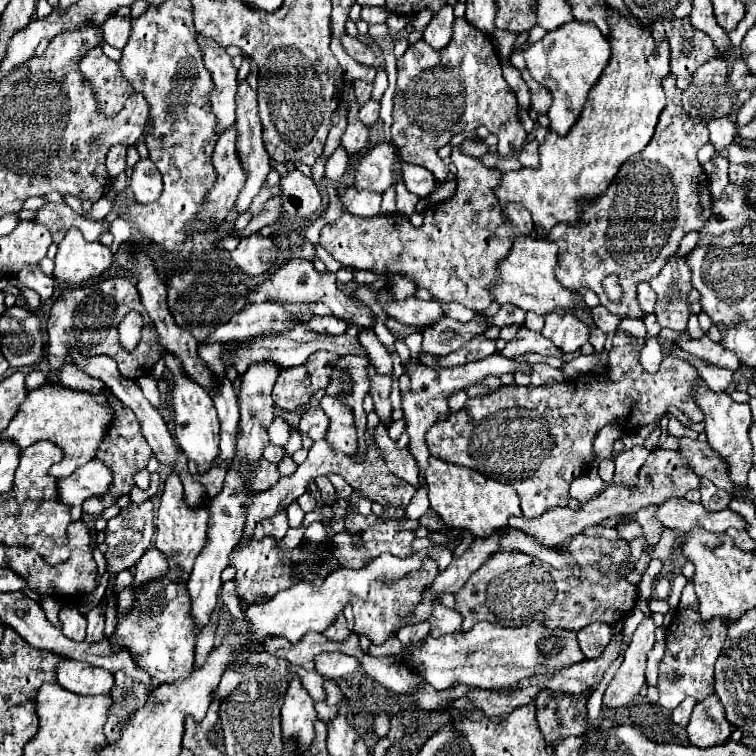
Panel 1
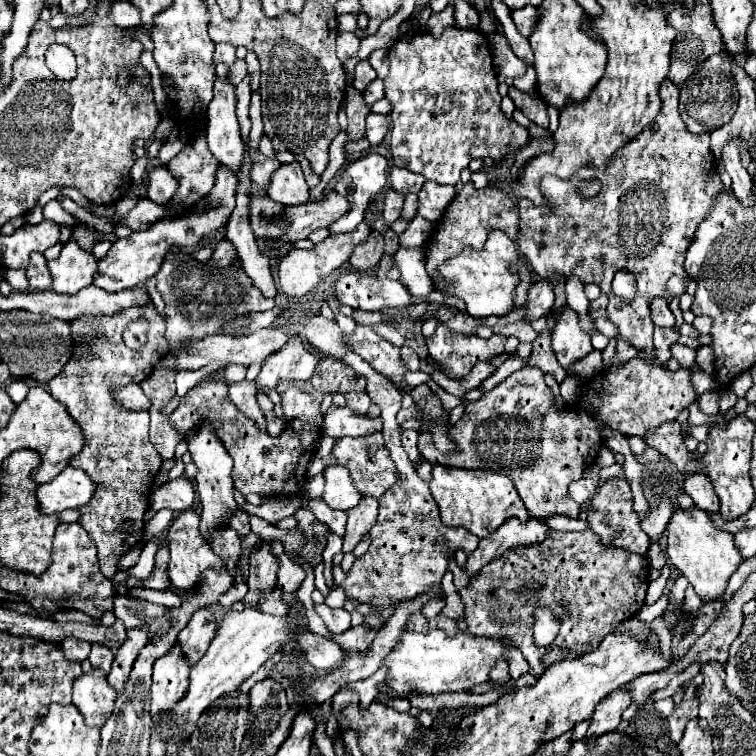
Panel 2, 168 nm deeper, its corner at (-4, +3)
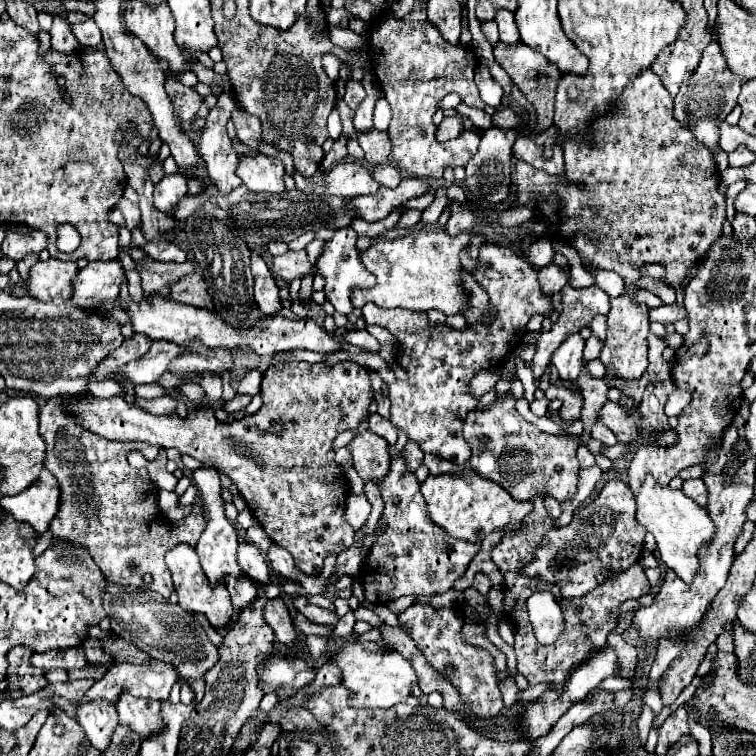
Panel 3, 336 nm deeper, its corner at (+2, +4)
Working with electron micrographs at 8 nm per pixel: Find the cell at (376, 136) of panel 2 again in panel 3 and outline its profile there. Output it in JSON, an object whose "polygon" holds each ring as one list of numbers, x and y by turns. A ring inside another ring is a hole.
{"polygon":[[369,129,369,131,359,131,359,145,365,151,365,159,373,165,379,163,387,163,389,151,391,151,391,143,389,143,389,135,387,131,379,131,379,129]]}

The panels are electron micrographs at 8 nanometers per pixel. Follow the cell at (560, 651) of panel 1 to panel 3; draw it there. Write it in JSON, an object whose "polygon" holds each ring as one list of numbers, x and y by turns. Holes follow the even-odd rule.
{"polygon":[[383,641,379,643,347,643,335,655,337,663,341,663,343,685,349,687,355,697,351,703,355,707,381,707,389,709,399,701,411,697,415,685,419,685,419,677,413,669,413,659,403,657,397,649,389,649]]}

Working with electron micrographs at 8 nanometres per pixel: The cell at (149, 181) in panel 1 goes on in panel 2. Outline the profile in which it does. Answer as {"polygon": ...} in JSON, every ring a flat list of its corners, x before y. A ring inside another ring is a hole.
{"polygon":[[155,168,149,172,149,200,155,204,169,204,177,186,179,182,167,172,167,168]]}

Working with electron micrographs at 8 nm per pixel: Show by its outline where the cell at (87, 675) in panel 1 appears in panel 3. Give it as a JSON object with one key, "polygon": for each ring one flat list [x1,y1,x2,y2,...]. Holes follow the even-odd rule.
{"polygon":[[105,699,79,703,75,709,75,719,81,723,89,743,103,751,109,745,109,735,117,725,117,711,113,703]]}

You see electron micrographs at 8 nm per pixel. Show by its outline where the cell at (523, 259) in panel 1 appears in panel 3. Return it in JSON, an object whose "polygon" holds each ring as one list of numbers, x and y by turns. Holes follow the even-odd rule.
{"polygon":[[421,231,409,233,393,241,377,241,367,251,361,253,361,263,367,271,377,277,373,289,357,289,353,293,353,305,363,307,369,301,375,301,379,307,403,307,413,311,439,309,445,315,455,315,469,309,469,291,463,285,463,275,469,275,461,261,461,249,467,249,473,261,479,259,479,249,485,245,485,237,477,233,447,235,445,231]]}

